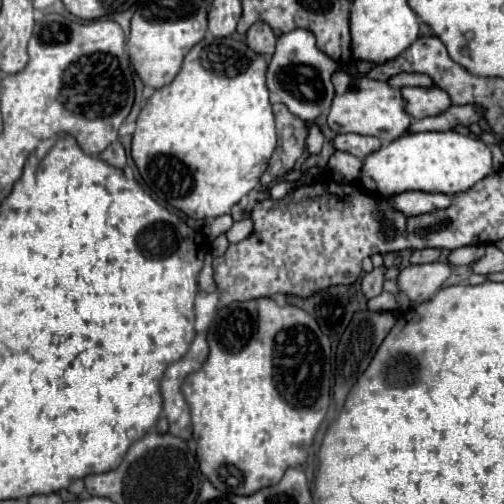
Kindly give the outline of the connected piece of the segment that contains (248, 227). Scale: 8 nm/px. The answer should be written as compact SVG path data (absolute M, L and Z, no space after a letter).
M247 216L245 220L235 222L235 224L229 228L229 232L227 232L225 236L227 236L229 242L241 242L245 236L249 236L251 230L253 230L253 222L251 222L251 218Z

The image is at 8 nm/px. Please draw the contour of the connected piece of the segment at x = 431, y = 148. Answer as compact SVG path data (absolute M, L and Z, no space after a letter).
M407 132L381 146L363 160L359 184L369 194L397 196L407 190L457 194L469 190L477 180L491 174L491 150L481 140L459 132Z

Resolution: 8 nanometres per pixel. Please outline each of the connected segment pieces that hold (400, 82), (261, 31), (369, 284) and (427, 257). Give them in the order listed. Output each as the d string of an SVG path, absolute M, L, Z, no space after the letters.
M409 72L395 74L387 82L393 88L403 88L403 86L433 86L433 82L429 80L429 76L425 76L425 74L409 74Z
M265 22L253 24L247 32L247 46L257 54L271 56L275 52L275 42L277 42L277 38L275 38L271 26Z
M375 268L373 272L365 274L361 280L361 290L365 298L375 298L383 292L383 268Z
M425 248L425 250L415 250L411 254L411 264L427 264L427 262L437 262L441 256L439 248Z

